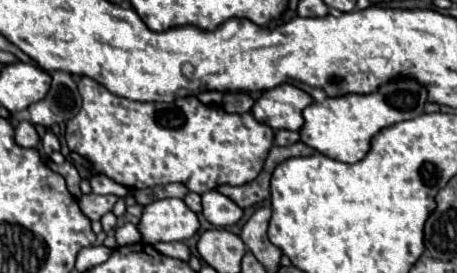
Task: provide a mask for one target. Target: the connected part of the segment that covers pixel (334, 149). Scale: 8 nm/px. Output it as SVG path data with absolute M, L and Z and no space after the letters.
M402 76L378 86L378 90L370 94L346 94L346 96L326 98L320 104L310 104L302 112L304 126L300 130L300 138L304 144L312 146L314 150L318 150L328 158L354 164L368 154L370 142L380 130L424 114L426 104L428 104L426 86L414 78Z

